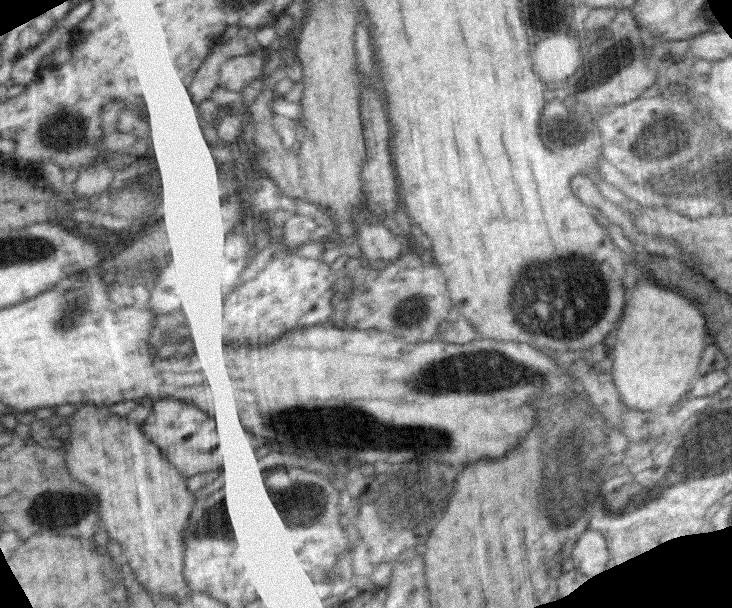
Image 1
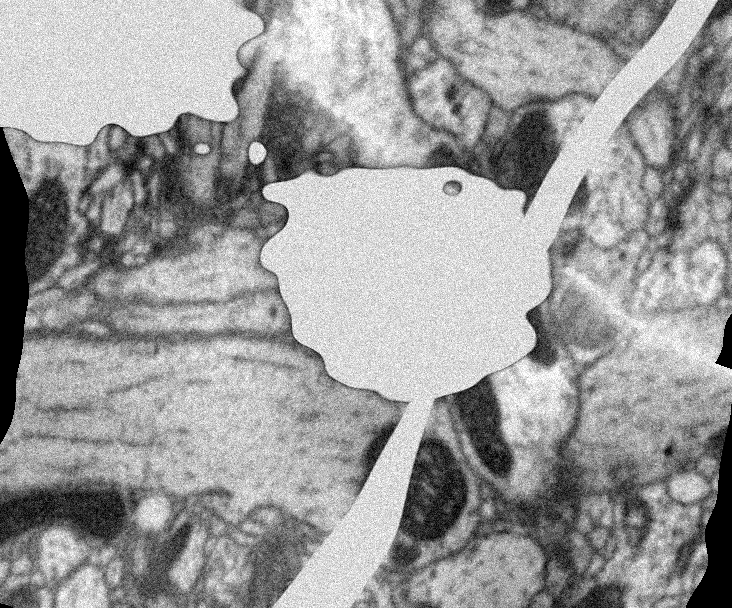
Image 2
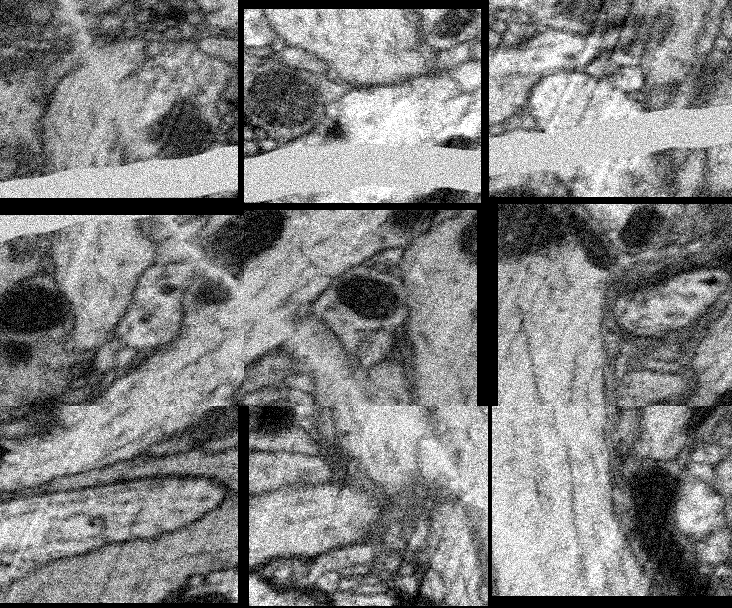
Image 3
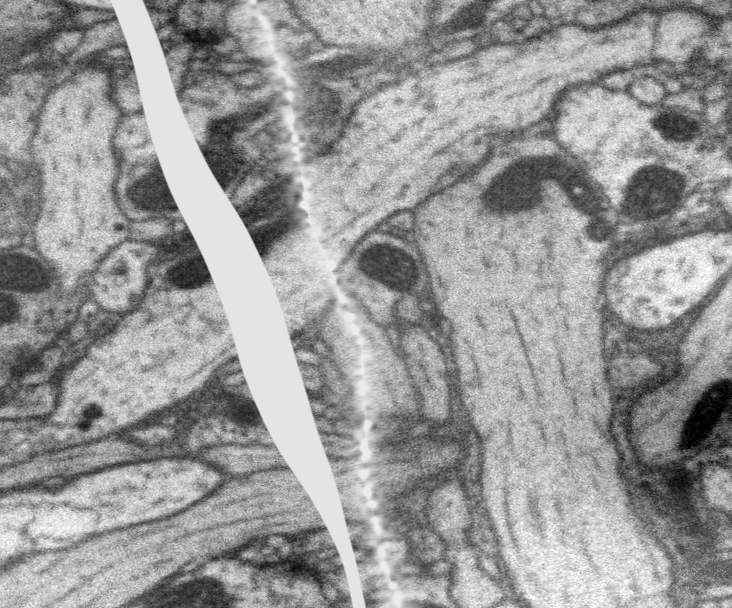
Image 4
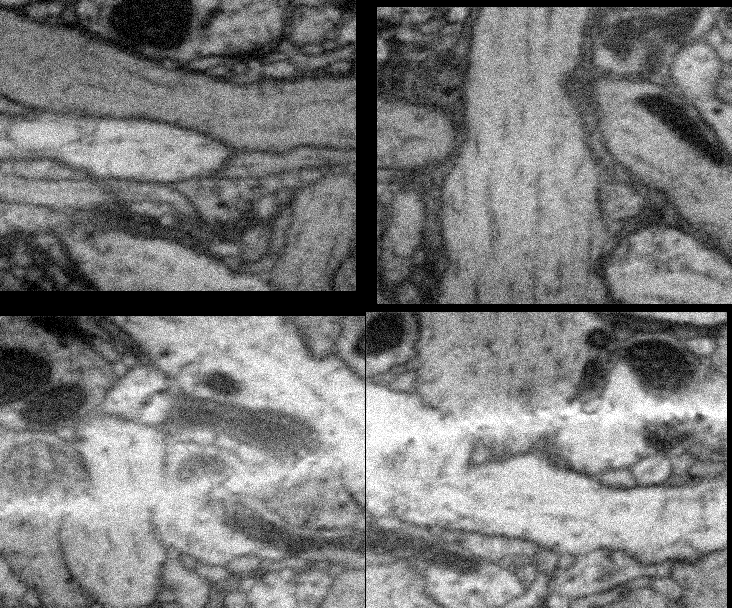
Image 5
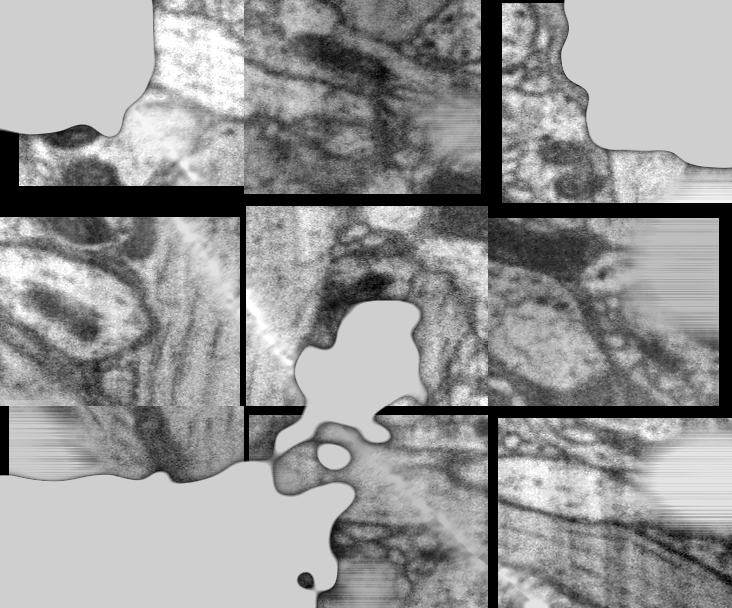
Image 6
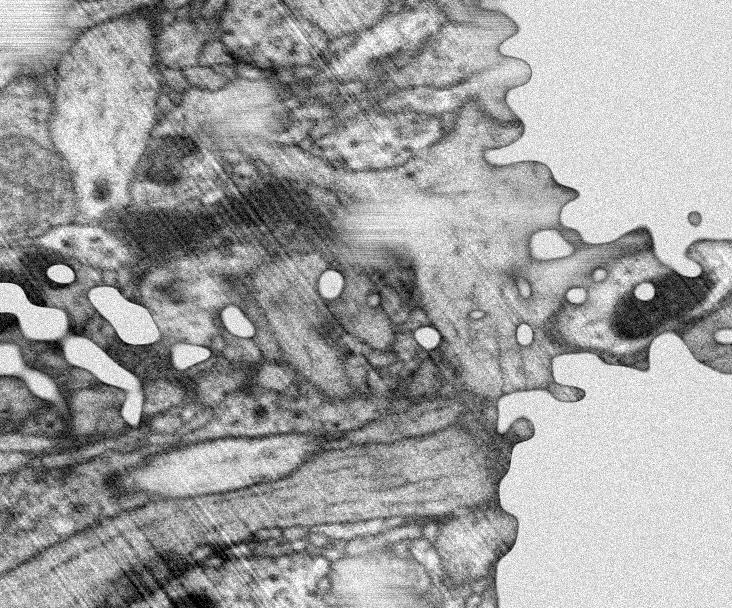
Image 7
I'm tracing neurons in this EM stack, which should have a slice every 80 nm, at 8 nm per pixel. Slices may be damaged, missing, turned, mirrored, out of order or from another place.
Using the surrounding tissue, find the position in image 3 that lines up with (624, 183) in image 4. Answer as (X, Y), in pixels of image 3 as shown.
(621, 218)

